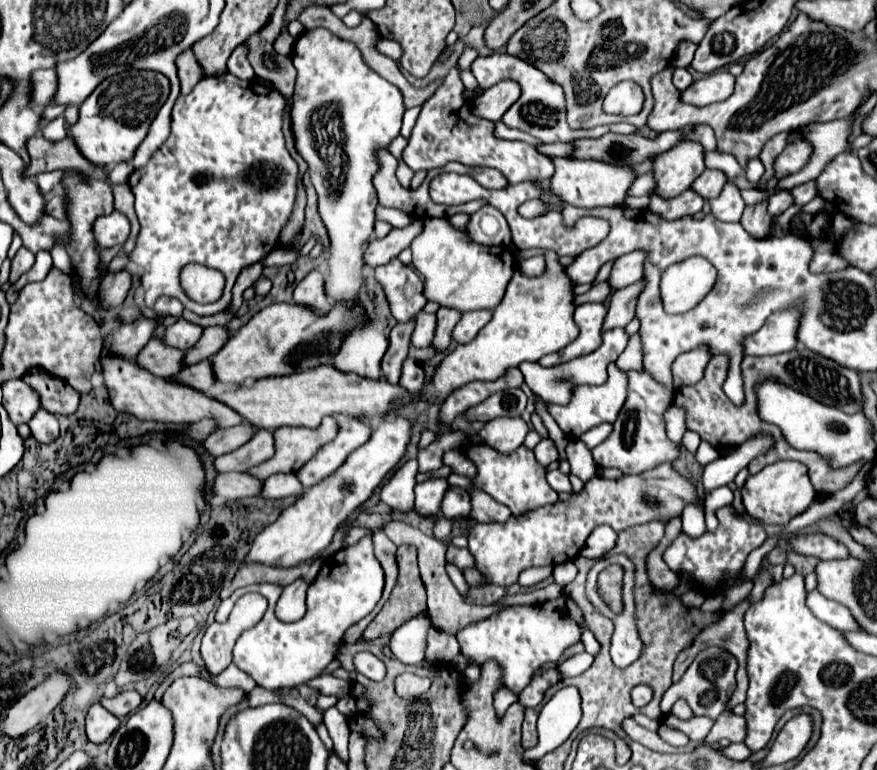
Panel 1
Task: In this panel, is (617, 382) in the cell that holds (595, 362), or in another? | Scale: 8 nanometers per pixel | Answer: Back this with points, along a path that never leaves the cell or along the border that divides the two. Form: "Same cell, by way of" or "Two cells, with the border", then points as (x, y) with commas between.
Two cells, with the border (546, 404), (567, 405), (569, 400), (571, 400), (574, 385), (604, 384), (608, 378), (607, 366), (615, 361)

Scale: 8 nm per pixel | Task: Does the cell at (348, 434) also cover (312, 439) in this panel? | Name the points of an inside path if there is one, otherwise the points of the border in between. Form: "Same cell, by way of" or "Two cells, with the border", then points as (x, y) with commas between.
Two cells, with the border (296, 473), (315, 456), (319, 448), (335, 439), (339, 425), (332, 416)

